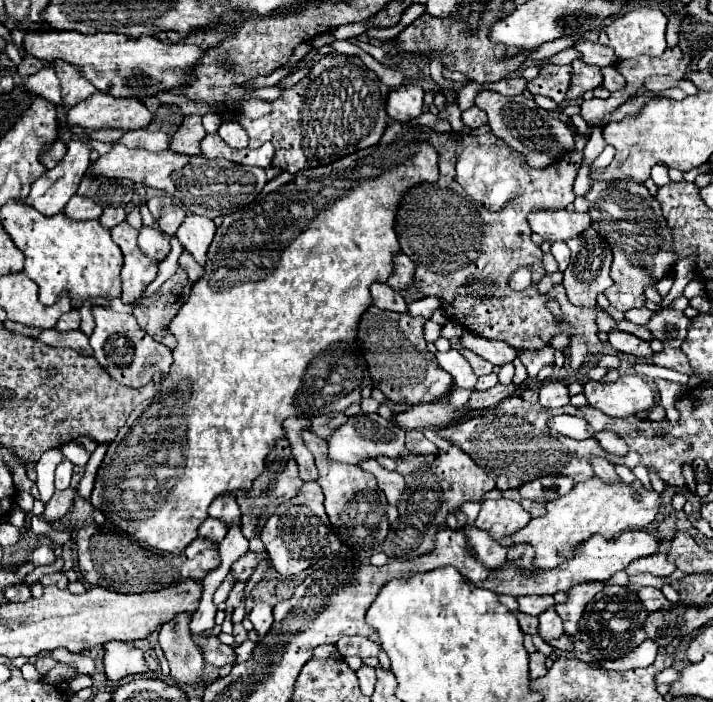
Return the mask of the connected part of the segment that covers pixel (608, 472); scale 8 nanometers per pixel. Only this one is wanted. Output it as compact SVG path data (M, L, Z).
M596 456L596 458L592 460L592 470L594 470L594 474L598 474L604 482L618 480L618 474L614 472L614 466L612 466L608 460L600 458L600 456Z

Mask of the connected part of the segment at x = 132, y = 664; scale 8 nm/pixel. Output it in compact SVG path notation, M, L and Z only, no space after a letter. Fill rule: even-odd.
M110 640L108 644L104 644L104 648L106 648L104 668L106 668L108 680L118 682L128 674L148 672L144 652L140 648L120 642L120 640Z

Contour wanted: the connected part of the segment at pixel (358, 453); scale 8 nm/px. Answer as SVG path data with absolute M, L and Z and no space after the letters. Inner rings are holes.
M356 414L352 418L348 418L348 422L344 426L340 426L330 438L330 460L334 462L346 462L346 464L360 464L364 460L370 458L378 458L378 456L388 456L388 458L402 458L404 454L404 436L406 430L402 426L398 426L394 420L384 420L378 414Z

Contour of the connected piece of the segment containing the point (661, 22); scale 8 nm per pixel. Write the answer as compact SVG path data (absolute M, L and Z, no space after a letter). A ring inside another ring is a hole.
M634 8L600 30L600 44L610 46L618 60L640 54L660 56L666 50L666 16L654 8Z

